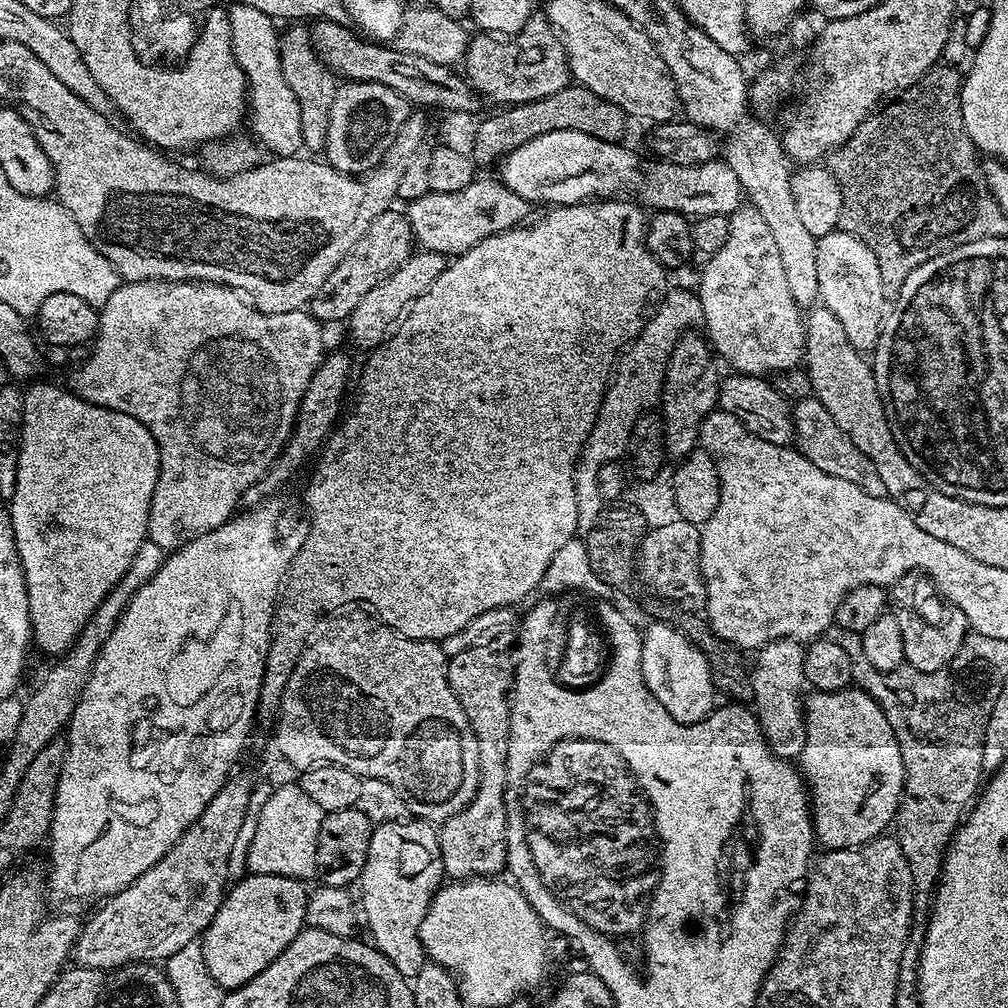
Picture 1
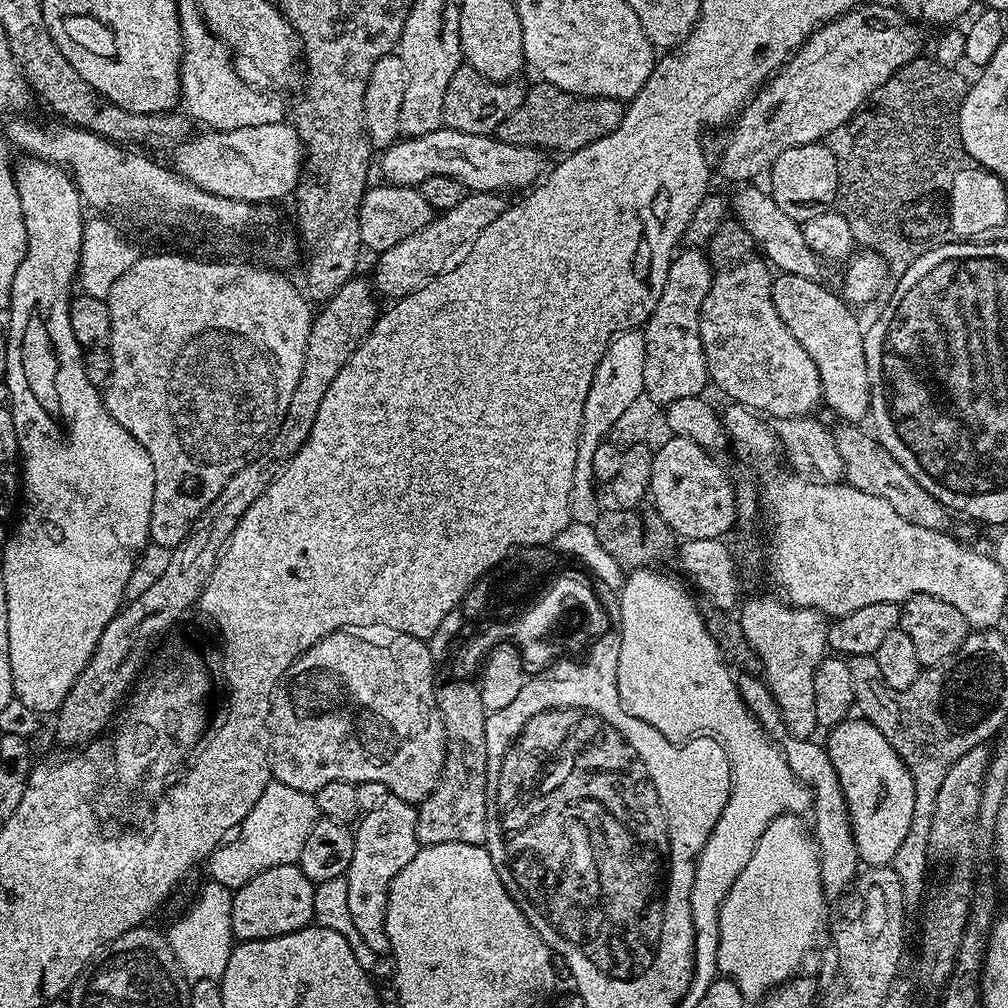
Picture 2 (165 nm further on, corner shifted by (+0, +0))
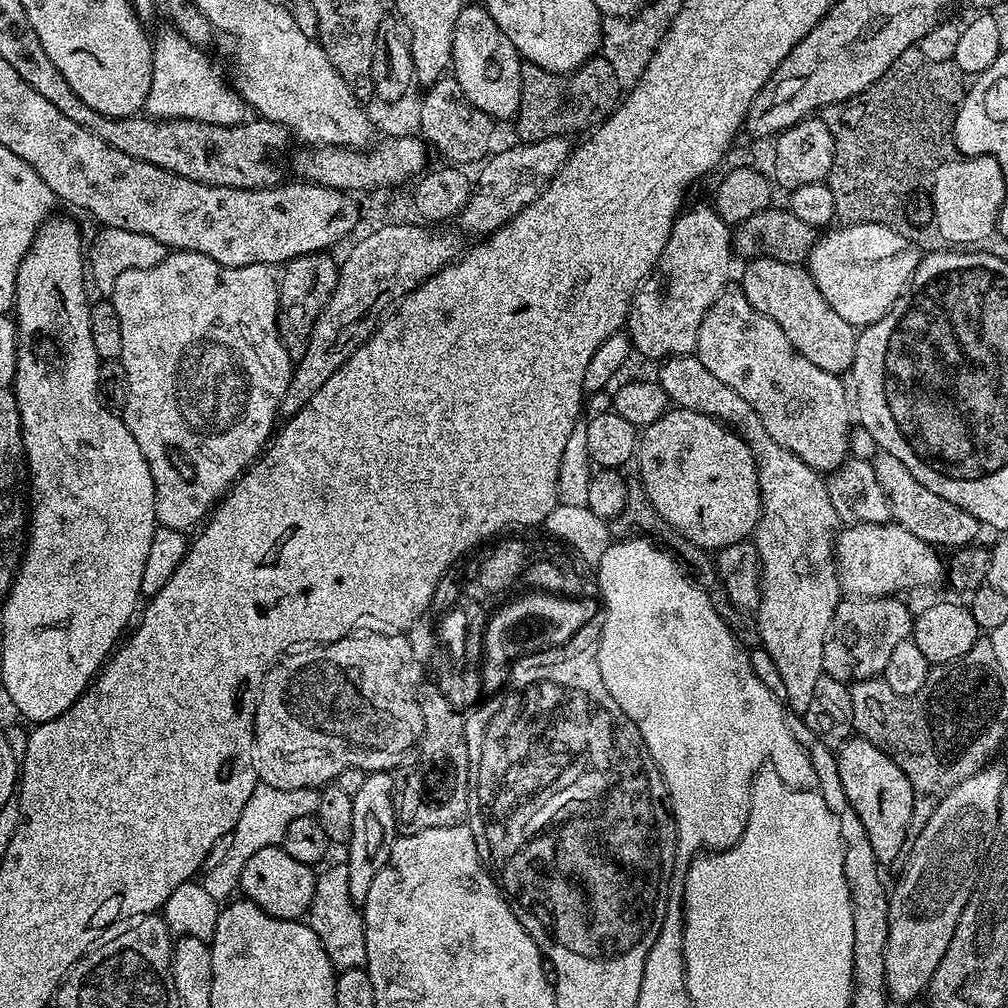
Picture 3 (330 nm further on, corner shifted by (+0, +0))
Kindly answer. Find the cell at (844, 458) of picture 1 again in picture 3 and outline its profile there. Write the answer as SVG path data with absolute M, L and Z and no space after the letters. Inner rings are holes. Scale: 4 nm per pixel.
M879 451L872 465L874 474L878 474L878 482L882 482L888 505L892 508L892 520L910 530L910 534L922 538L940 550L959 550L979 541L976 539L982 531L980 520L974 518L974 514L966 514L962 506L954 506L954 502L946 502L938 498L938 494L926 490L926 486L922 486L922 482L918 482L918 478L914 478L914 474L910 474L910 470L906 470L906 466L902 466L902 462L894 458L894 454Z

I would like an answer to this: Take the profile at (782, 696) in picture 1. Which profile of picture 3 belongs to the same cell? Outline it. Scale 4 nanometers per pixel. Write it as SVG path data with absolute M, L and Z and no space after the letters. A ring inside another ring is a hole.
M696 355L669 356L659 368L658 382L662 390L666 390L669 401L675 407L694 410L698 414L721 420L746 441L754 454L760 487L760 521L756 523L754 533L754 543L760 559L760 607L756 609L754 617L760 631L761 645L768 651L770 658L774 658L778 674L782 674L782 696L787 707L791 711L793 708L796 714L803 714L806 706L810 706L814 685L818 683L820 676L825 675L822 654L834 618L834 610L838 610L842 599L834 559L834 545L842 521L830 503L825 477L806 466L806 462L786 450L786 446L778 446L778 442L774 442L774 438L766 434L766 426L762 426L762 418L754 414L754 406L750 406L750 402L746 402L746 398L741 398L735 390L730 390L726 382L714 378L714 374L710 374L710 370L702 366Z

